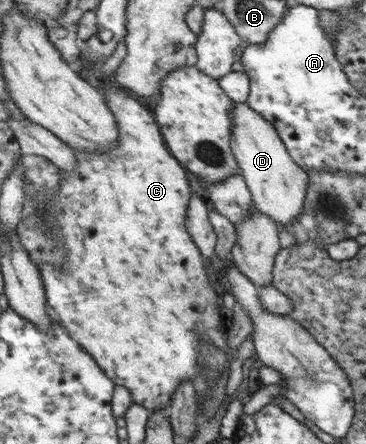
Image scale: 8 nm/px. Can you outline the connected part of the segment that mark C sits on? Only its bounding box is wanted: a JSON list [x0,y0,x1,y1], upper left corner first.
[37,81,227,413]

